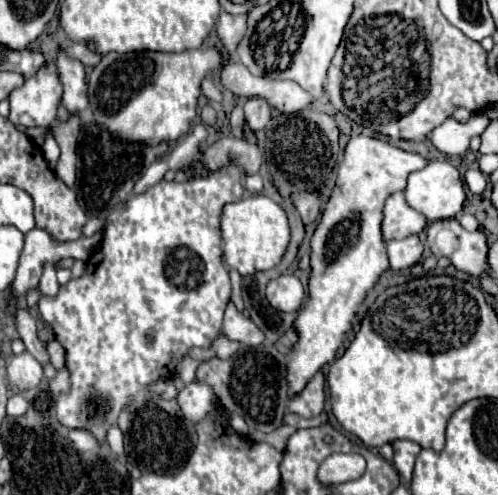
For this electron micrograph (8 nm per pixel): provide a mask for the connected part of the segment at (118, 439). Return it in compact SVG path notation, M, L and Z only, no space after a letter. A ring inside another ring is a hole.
M112 426L108 430L108 444L110 448L116 452L116 454L122 454L124 448L122 448L122 430L118 426Z

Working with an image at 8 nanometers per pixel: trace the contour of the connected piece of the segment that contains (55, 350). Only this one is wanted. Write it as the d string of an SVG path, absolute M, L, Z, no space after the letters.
M52 340L52 342L48 344L48 352L50 352L50 358L52 358L52 366L54 366L56 370L66 364L66 352L64 352L64 348L62 348L56 340Z

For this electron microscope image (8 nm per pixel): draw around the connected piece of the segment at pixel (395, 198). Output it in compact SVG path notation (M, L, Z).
M396 192L386 200L384 206L384 222L382 232L384 240L394 238L406 238L412 234L420 234L428 226L428 220L424 214L416 212L404 198L404 192Z

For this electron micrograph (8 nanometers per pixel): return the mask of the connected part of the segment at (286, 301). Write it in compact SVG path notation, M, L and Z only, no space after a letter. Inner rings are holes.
M282 274L282 276L268 282L266 300L276 310L294 312L304 302L304 288L294 274Z

